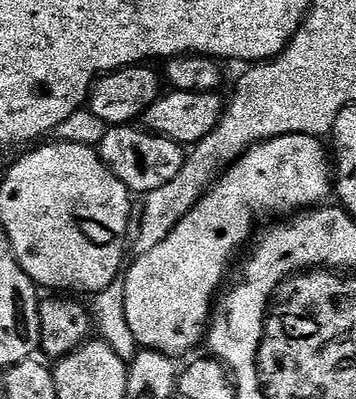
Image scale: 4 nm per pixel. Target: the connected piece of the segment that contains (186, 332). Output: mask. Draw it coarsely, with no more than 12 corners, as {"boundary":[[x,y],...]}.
{"boundary":[[314,136],[253,144],[122,276],[141,349],[205,339],[256,216],[333,199]]}

